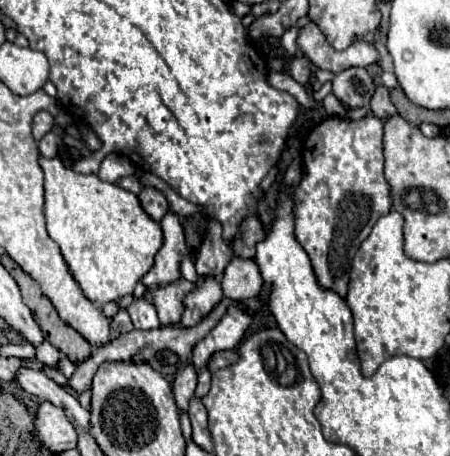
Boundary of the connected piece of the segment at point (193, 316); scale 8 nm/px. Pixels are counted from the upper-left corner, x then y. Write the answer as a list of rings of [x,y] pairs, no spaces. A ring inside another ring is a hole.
[[[215,277],[197,283],[197,289],[191,291],[185,299],[185,311],[181,317],[183,327],[197,325],[219,301],[223,299],[221,283]]]

